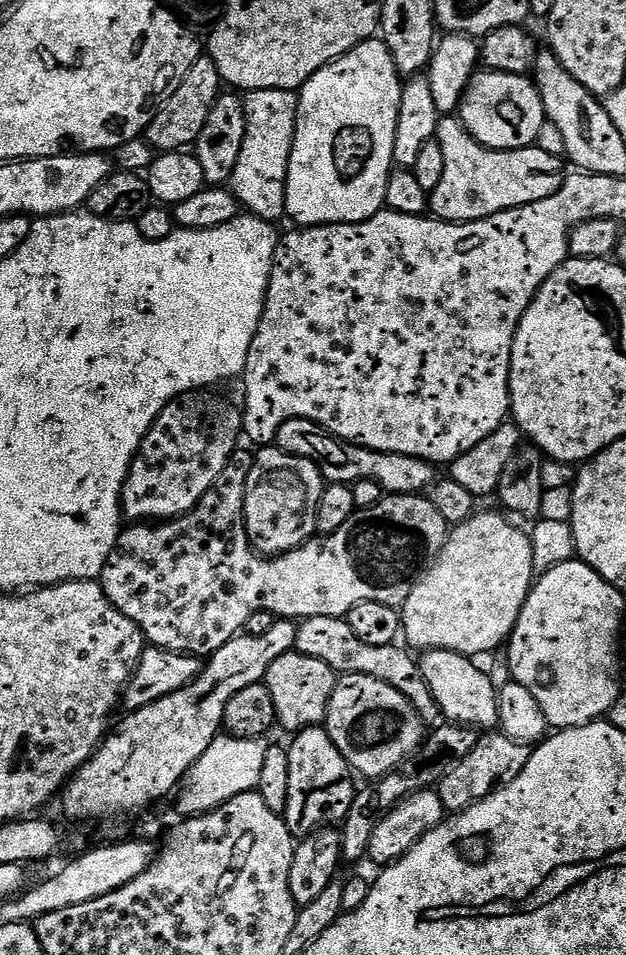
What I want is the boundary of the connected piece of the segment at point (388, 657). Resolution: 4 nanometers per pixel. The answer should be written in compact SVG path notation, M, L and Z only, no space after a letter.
M339 616L330 618L310 618L299 621L296 629L295 651L306 654L310 658L322 658L331 668L335 668L337 673L347 674L357 672L378 678L394 690L398 690L418 710L418 714L425 722L432 722L437 719L438 709L436 699L428 693L426 682L422 678L420 669L415 659L411 660L407 656L409 653L403 647L391 644L390 646L366 646L350 630L347 619Z

